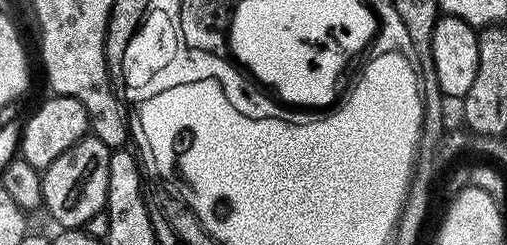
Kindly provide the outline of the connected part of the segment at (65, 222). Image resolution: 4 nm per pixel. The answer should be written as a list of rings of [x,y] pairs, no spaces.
[[[87,135],[81,137],[80,140],[72,147],[68,147],[68,151],[64,151],[64,155],[60,155],[60,159],[56,159],[42,173],[42,203],[45,212],[50,212],[52,220],[62,229],[81,229],[89,226],[89,221],[94,216],[101,214],[106,207],[108,199],[108,163],[110,162],[110,154],[112,150],[96,136]]]

